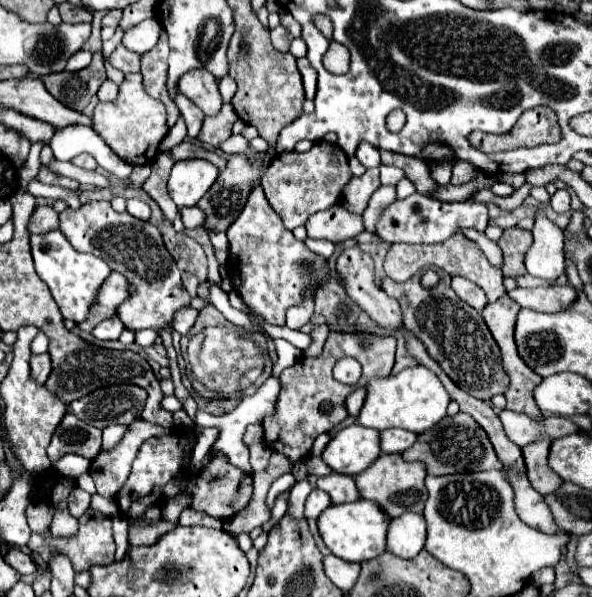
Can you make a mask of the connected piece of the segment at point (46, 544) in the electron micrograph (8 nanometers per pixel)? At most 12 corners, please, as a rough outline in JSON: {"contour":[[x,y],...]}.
{"contour":[[90,508],[76,536],[32,533],[27,545],[44,562],[66,554],[76,572],[112,564],[112,520]]}

